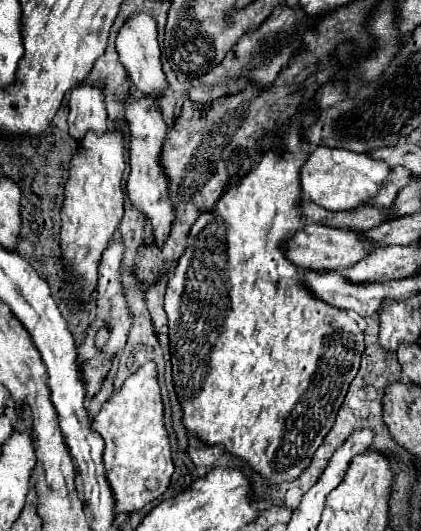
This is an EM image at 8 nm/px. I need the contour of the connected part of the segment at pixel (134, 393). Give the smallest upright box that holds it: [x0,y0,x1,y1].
[93,361,175,513]

